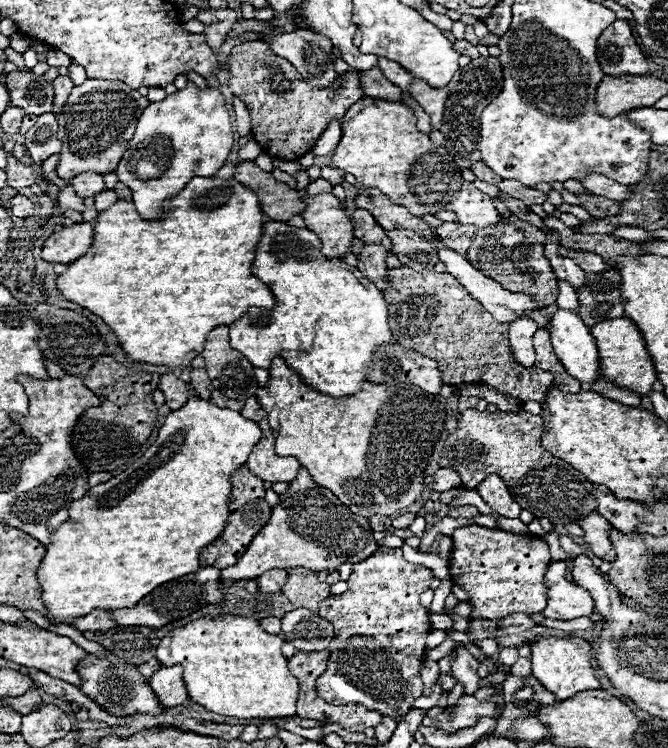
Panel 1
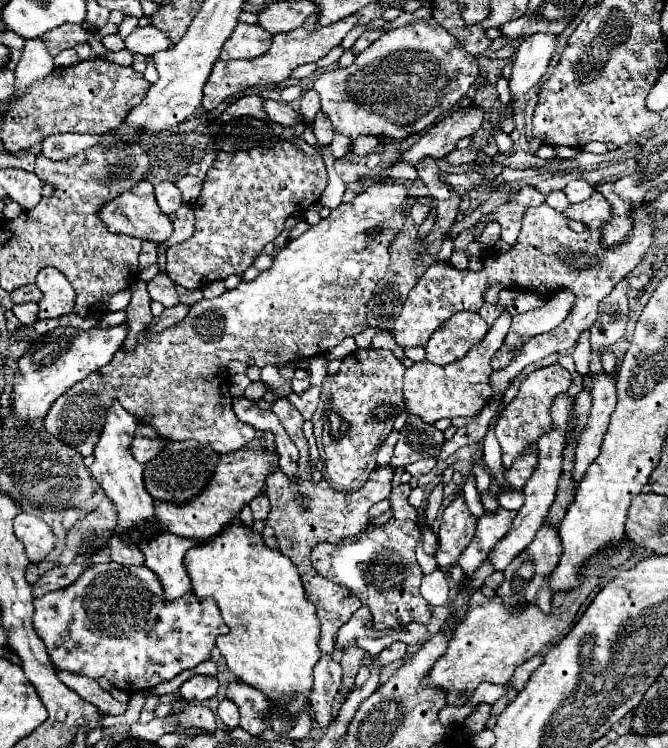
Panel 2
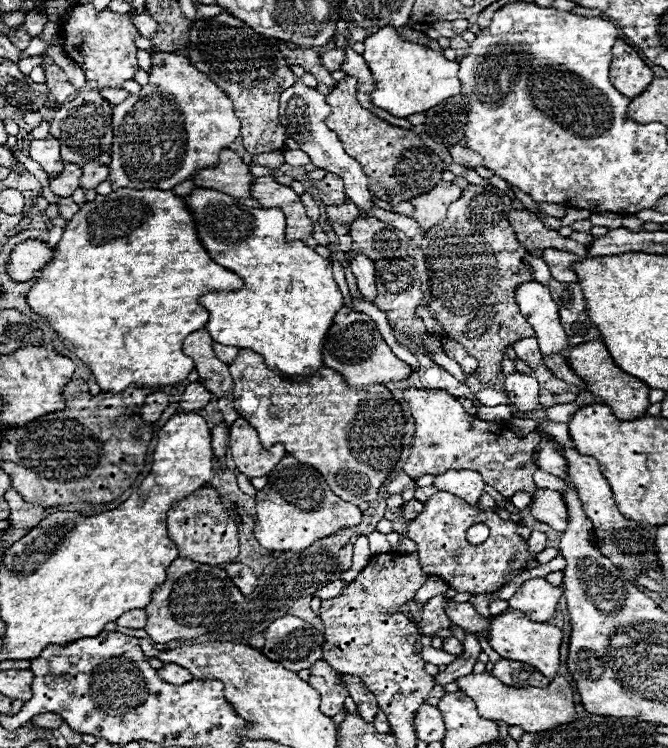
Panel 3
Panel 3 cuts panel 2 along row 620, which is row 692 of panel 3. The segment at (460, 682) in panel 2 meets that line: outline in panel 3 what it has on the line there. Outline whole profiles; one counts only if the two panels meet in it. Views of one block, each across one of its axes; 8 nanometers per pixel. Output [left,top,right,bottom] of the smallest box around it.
[456,672,576,732]

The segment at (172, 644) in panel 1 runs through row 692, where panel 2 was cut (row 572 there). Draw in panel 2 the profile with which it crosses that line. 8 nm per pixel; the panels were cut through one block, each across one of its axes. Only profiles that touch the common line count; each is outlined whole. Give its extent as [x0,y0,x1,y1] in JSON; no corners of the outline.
[184,524,320,704]

